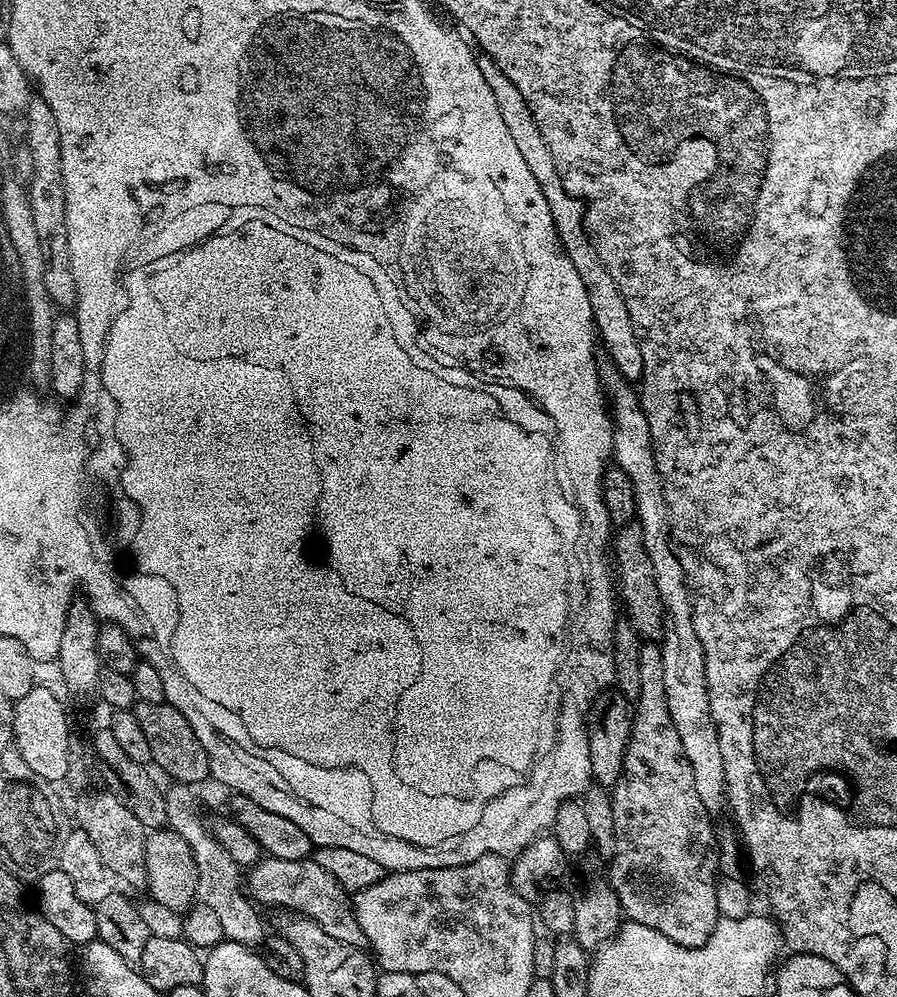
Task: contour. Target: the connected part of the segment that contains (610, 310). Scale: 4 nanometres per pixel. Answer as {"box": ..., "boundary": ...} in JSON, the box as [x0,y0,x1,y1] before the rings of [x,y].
{"box":[476,54,644,382],"boundary":[[[480,54],[476,56],[478,70],[482,70],[482,78],[486,78],[486,86],[494,90],[494,102],[498,102],[498,114],[502,114],[502,122],[506,122],[506,130],[510,130],[510,138],[514,138],[514,146],[518,146],[522,153],[522,159],[526,161],[526,167],[534,179],[542,186],[542,194],[546,194],[546,206],[550,206],[550,214],[554,218],[554,230],[560,239],[560,246],[570,258],[578,278],[582,278],[582,286],[586,286],[586,294],[590,298],[590,310],[592,322],[596,329],[599,343],[608,351],[607,359],[619,372],[629,380],[636,382],[644,375],[644,363],[642,362],[642,346],[636,333],[634,322],[630,322],[630,310],[626,310],[626,302],[602,258],[598,258],[598,250],[588,237],[588,231],[584,225],[584,205],[575,200],[562,186],[562,174],[558,174],[558,166],[554,162],[554,154],[550,154],[550,146],[546,146],[546,138],[542,138],[542,130],[538,130],[538,124],[530,114],[530,106],[526,106],[526,98],[518,91],[518,86],[498,70],[498,66],[489,56]]]}

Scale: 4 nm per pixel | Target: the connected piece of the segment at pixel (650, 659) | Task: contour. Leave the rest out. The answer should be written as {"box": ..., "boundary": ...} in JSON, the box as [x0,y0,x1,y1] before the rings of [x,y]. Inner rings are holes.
{"box":[606,643,720,948],"boundary":[[[641,643],[640,669],[642,686],[640,697],[634,701],[630,742],[626,746],[622,774],[610,789],[616,850],[610,857],[612,865],[609,868],[607,865],[606,875],[612,882],[614,894],[618,894],[621,913],[631,923],[650,926],[650,930],[658,930],[658,934],[666,934],[666,938],[674,942],[697,948],[710,938],[720,919],[716,893],[720,866],[718,832],[712,829],[709,808],[698,798],[698,790],[694,790],[694,770],[686,758],[686,750],[682,750],[682,738],[678,738],[678,730],[674,730],[670,706],[666,706],[659,643]]]}

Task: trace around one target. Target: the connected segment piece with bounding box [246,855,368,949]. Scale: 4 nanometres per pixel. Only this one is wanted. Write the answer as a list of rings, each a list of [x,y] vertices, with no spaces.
[[[265,855],[253,868],[247,869],[246,891],[257,905],[269,904],[272,910],[305,916],[318,922],[318,926],[322,926],[326,934],[346,942],[346,946],[368,948],[366,934],[362,934],[362,926],[358,926],[356,911],[352,908],[352,896],[345,892],[335,878],[326,874],[326,870],[322,870],[322,866],[318,866],[314,858],[286,861]]]

